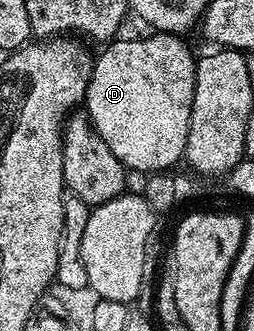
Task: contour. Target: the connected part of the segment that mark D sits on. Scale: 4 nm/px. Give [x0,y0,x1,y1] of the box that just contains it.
[83,32,197,172]

